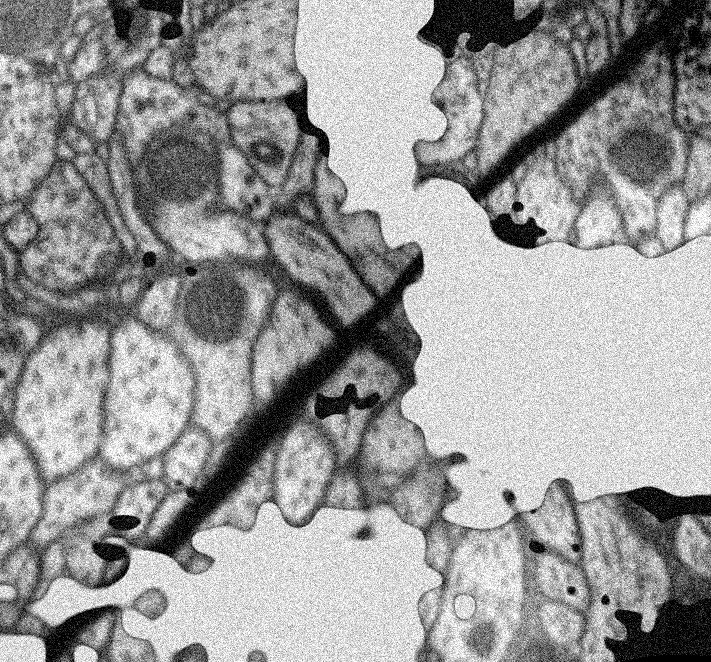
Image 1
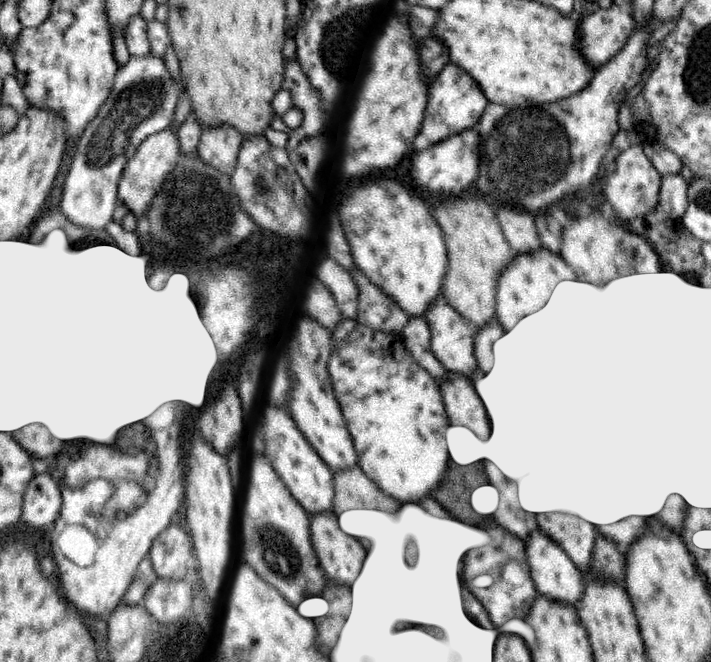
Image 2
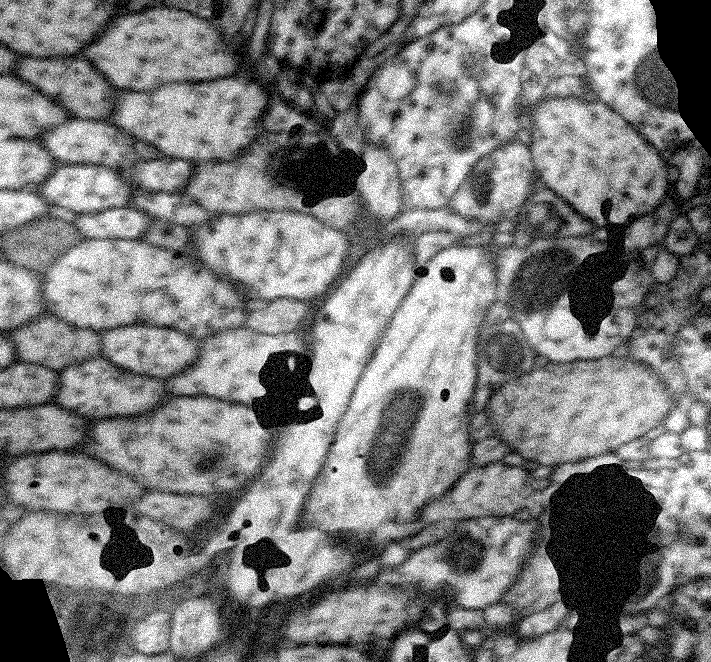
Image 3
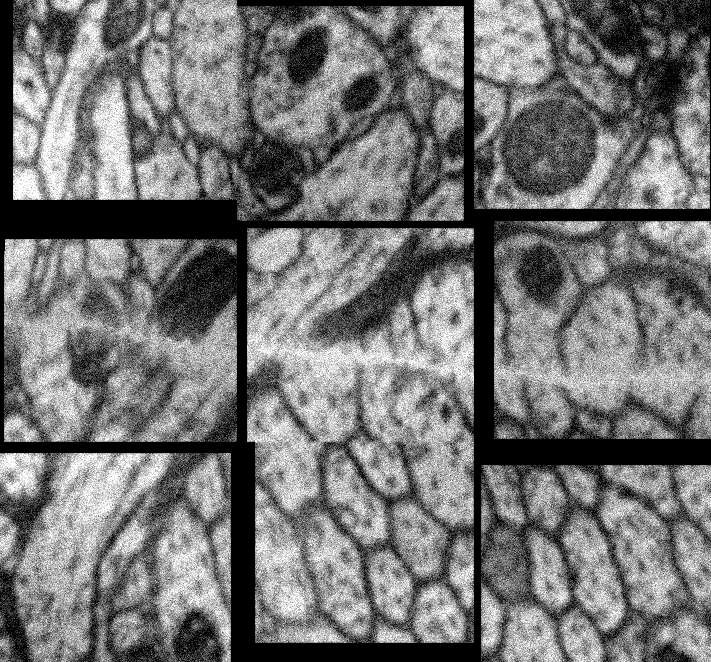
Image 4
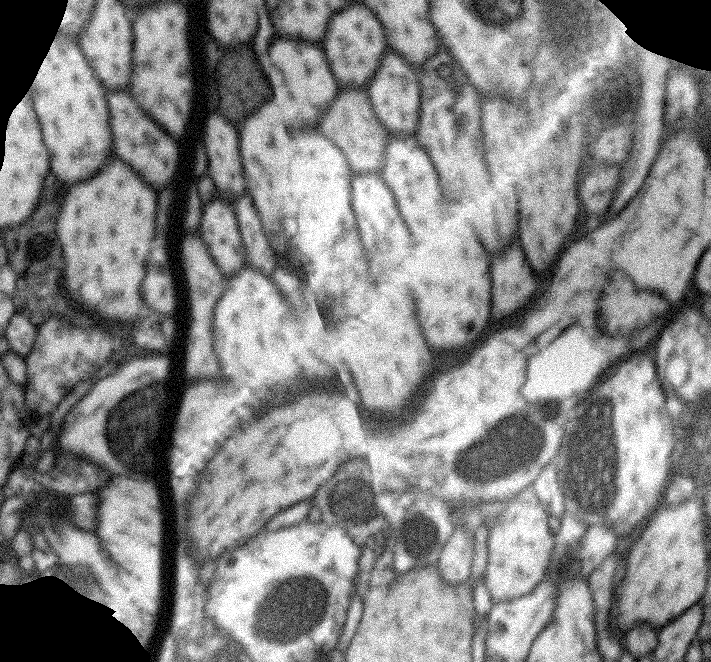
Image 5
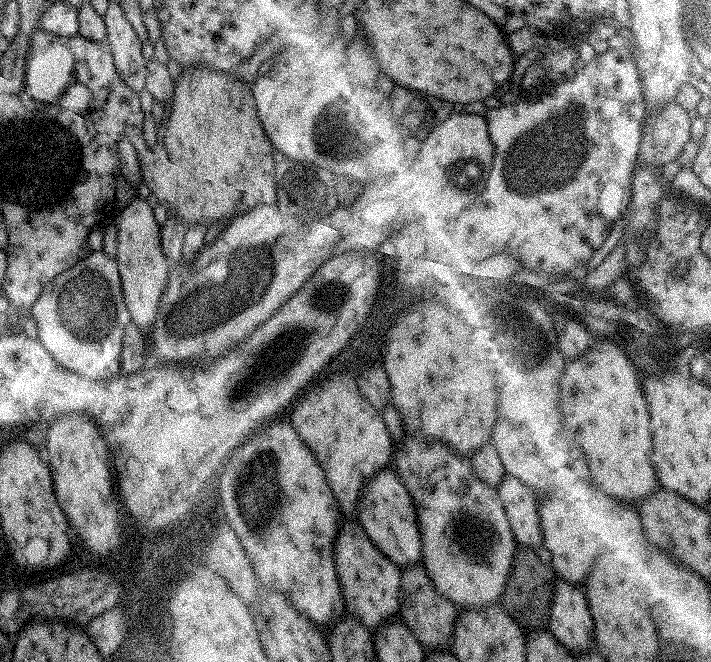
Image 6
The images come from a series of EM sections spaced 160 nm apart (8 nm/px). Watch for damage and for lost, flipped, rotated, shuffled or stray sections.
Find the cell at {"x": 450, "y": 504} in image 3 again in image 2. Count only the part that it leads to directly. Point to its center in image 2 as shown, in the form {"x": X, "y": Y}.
{"x": 151, "y": 164}

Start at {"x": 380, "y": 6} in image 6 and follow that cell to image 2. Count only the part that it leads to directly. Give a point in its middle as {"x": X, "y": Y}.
{"x": 521, "y": 54}

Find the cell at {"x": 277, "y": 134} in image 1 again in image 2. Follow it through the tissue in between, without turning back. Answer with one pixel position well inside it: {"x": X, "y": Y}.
{"x": 455, "y": 104}

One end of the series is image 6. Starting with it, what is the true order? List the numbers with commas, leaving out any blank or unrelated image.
6, 3, 1, 4, 5, 2

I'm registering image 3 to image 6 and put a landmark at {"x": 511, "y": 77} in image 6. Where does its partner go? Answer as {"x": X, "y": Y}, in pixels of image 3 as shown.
{"x": 550, "y": 119}

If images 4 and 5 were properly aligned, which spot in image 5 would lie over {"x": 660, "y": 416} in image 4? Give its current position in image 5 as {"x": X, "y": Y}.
{"x": 119, "y": 143}

